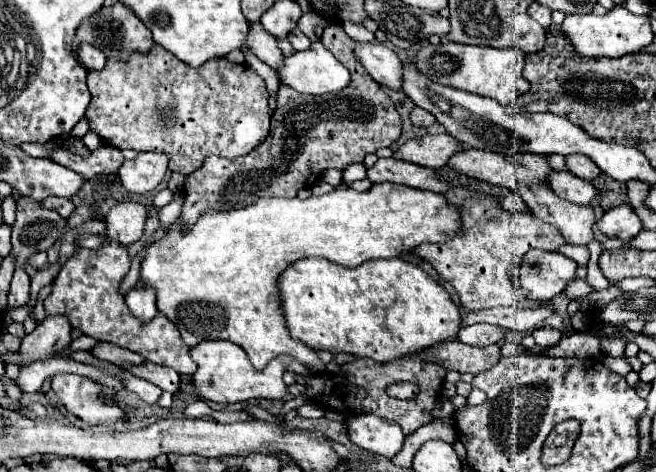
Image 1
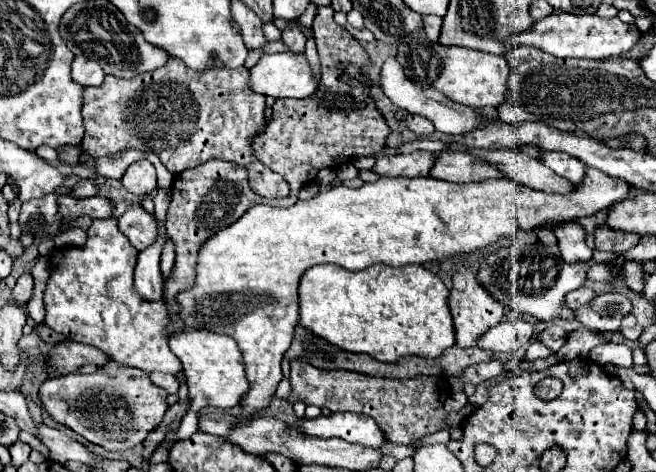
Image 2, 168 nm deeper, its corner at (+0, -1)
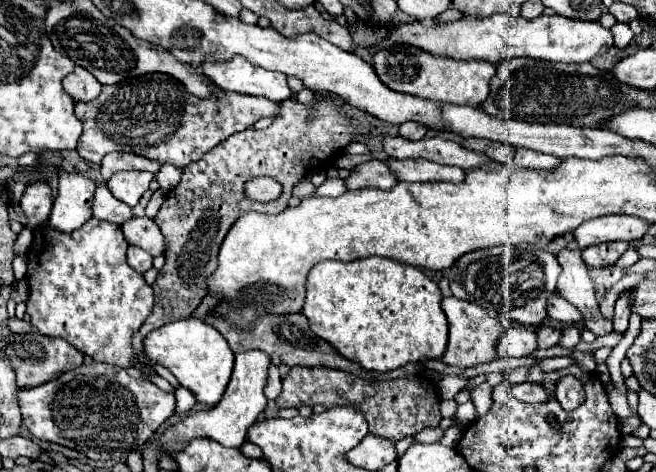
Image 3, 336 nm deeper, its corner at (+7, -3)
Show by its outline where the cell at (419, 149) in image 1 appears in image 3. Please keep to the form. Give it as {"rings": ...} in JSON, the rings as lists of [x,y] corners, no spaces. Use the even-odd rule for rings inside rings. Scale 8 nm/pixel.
{"rings":[[[371,160],[365,164],[359,164],[351,170],[349,178],[345,178],[347,190],[361,190],[361,188],[379,188],[379,190],[391,190],[397,184],[397,178],[389,170],[389,166],[381,160]]]}

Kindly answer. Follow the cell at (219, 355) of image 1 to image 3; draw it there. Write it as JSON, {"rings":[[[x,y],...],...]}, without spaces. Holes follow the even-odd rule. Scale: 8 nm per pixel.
{"rings":[[[197,318],[169,322],[153,330],[143,340],[143,352],[149,360],[165,366],[179,380],[179,384],[197,398],[197,402],[207,406],[215,406],[221,400],[233,370],[233,350],[229,348],[227,340],[219,330]]]}

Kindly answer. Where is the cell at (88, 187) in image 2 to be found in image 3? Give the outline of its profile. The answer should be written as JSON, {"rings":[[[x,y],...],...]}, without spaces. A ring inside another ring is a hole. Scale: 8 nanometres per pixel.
{"rings":[[[59,174],[59,192],[49,214],[49,224],[61,232],[81,228],[93,216],[93,192],[97,184],[83,174]]]}

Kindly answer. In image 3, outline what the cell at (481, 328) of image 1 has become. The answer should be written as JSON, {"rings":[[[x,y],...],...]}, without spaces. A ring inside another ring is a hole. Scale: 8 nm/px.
{"rings":[[[509,328],[499,338],[497,354],[521,358],[529,356],[535,348],[537,348],[537,334],[531,328]]]}

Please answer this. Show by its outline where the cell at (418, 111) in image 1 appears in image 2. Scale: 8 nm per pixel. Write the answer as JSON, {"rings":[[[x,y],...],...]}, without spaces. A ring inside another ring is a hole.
{"rings":[[[408,114],[406,124],[408,124],[408,128],[410,128],[416,136],[428,136],[428,134],[434,132],[432,122],[430,122],[428,118],[424,118],[424,116],[418,116],[418,114]]]}

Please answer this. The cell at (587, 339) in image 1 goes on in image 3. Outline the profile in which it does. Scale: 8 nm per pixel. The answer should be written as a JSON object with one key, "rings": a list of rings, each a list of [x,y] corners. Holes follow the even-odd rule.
{"rings":[[[445,376],[437,388],[439,388],[439,394],[443,400],[451,400],[459,390],[463,390],[467,386],[469,378],[461,378],[461,376]]]}

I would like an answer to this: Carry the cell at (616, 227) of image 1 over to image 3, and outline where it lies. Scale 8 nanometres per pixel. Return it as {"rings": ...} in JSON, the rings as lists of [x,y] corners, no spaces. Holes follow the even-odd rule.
{"rings":[[[597,244],[593,248],[585,248],[581,256],[589,268],[605,268],[613,266],[627,248],[629,244]]]}

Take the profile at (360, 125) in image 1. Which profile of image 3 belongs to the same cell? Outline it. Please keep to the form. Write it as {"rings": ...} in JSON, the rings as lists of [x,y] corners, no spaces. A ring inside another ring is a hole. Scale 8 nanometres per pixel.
{"rings":[[[285,100],[281,102],[281,110],[277,120],[273,120],[273,124],[265,130],[255,130],[255,128],[247,128],[239,134],[233,134],[229,140],[221,142],[219,146],[215,146],[213,150],[209,150],[199,162],[193,162],[185,168],[181,182],[177,184],[177,188],[173,190],[173,198],[171,192],[167,196],[167,200],[163,202],[163,206],[159,208],[157,216],[155,216],[155,224],[161,228],[165,240],[167,240],[167,252],[165,252],[165,266],[159,272],[157,280],[153,282],[153,290],[155,290],[155,308],[151,312],[151,316],[145,320],[145,324],[137,330],[137,334],[133,334],[133,350],[137,354],[143,352],[143,338],[151,332],[157,330],[159,326],[173,322],[173,320],[181,320],[181,318],[189,318],[195,308],[201,304],[201,300],[207,296],[207,280],[209,276],[217,270],[217,252],[229,232],[229,228],[235,224],[235,220],[247,212],[261,212],[261,214],[279,214],[287,208],[287,202],[291,198],[291,190],[293,186],[303,180],[305,176],[309,176],[313,170],[327,170],[335,156],[343,152],[343,148],[353,140],[353,128],[347,124],[347,120],[339,114],[339,108],[329,102],[329,100],[319,100],[315,102],[315,112],[311,116],[311,110],[307,110],[303,104],[295,102],[295,100]],[[255,176],[271,176],[275,178],[283,192],[277,200],[273,202],[255,202],[249,200],[245,194],[245,182],[249,182]]]}

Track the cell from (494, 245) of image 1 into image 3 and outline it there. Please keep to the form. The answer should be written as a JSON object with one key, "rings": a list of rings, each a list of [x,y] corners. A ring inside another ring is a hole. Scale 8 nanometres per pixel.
{"rings":[[[455,296],[443,298],[443,312],[449,320],[449,344],[447,352],[443,356],[443,362],[449,366],[469,368],[483,362],[493,362],[497,358],[497,340],[503,332],[503,326],[497,318],[491,318],[487,310],[477,308],[477,304],[469,304],[465,300],[459,300]]]}

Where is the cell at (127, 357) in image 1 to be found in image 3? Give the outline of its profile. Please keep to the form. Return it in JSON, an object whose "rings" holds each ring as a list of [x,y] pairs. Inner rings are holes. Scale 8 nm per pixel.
{"rings":[[[27,332],[27,334],[13,334],[9,338],[9,344],[5,346],[5,356],[9,356],[9,362],[13,364],[13,372],[17,376],[19,388],[33,388],[41,386],[63,372],[69,372],[83,364],[83,352],[73,348],[69,342],[61,338],[49,338],[39,332]]]}

